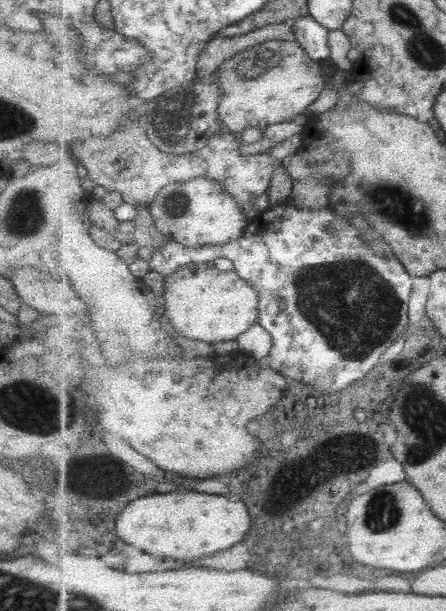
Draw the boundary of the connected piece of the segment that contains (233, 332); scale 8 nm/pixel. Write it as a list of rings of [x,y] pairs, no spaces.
[[[189,263],[167,276],[163,299],[163,314],[170,324],[194,341],[214,344],[234,340],[259,322],[259,292],[235,268],[220,271],[213,263]]]

